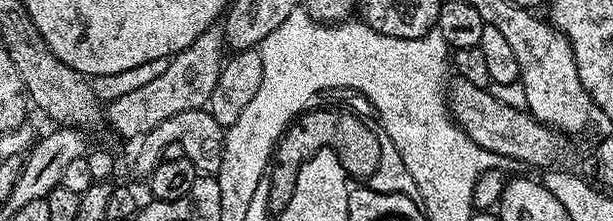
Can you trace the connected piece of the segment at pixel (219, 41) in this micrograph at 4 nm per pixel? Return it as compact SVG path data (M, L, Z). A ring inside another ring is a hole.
M213 25L193 41L184 51L179 51L170 60L168 68L161 77L149 85L130 90L123 97L108 102L105 107L105 119L123 139L138 140L151 129L186 110L206 108L209 97L213 97L213 88L217 85L217 77L221 77L221 69L225 62L225 40L223 28Z

